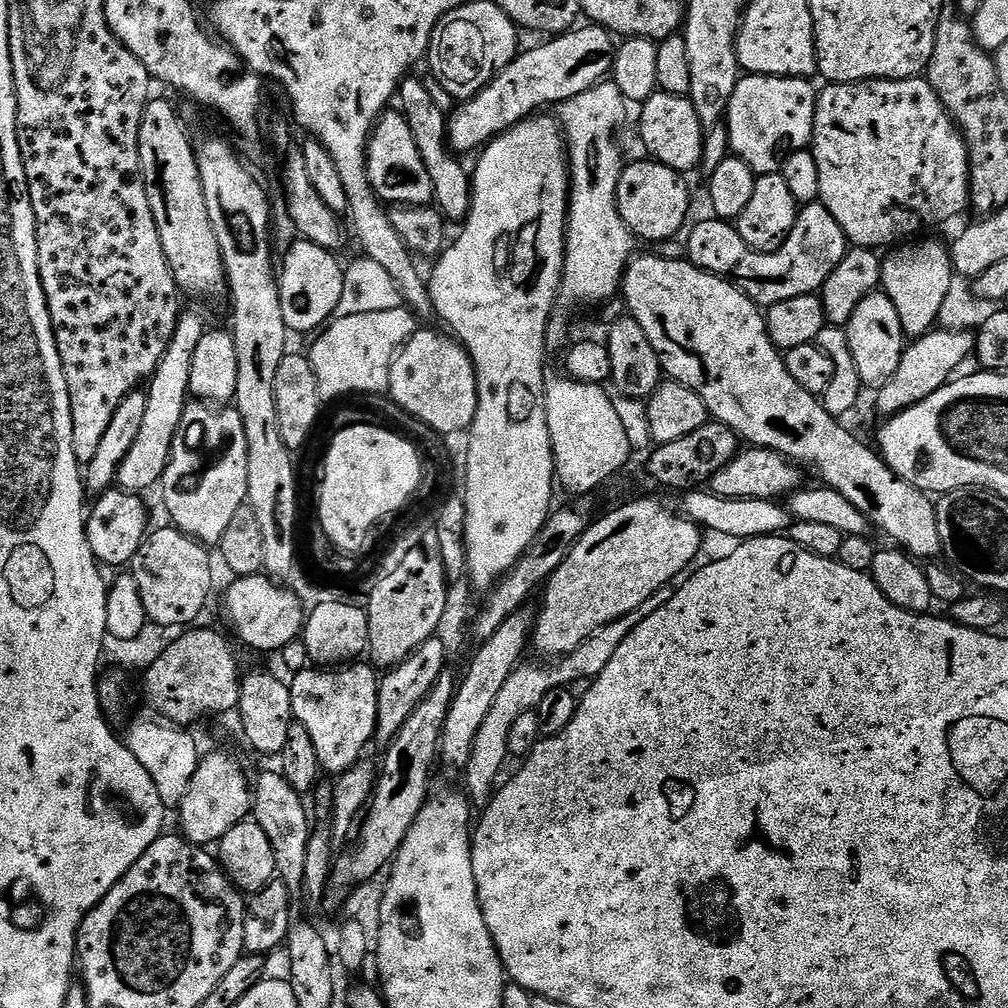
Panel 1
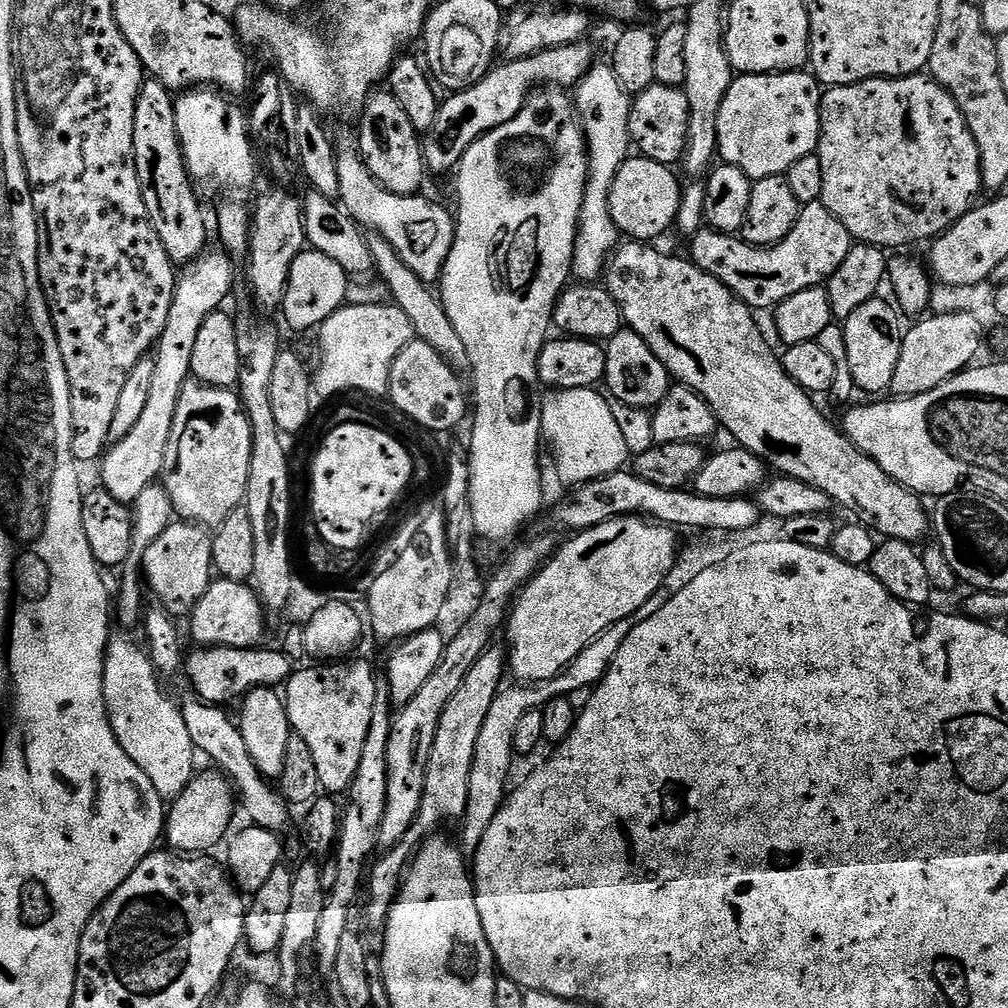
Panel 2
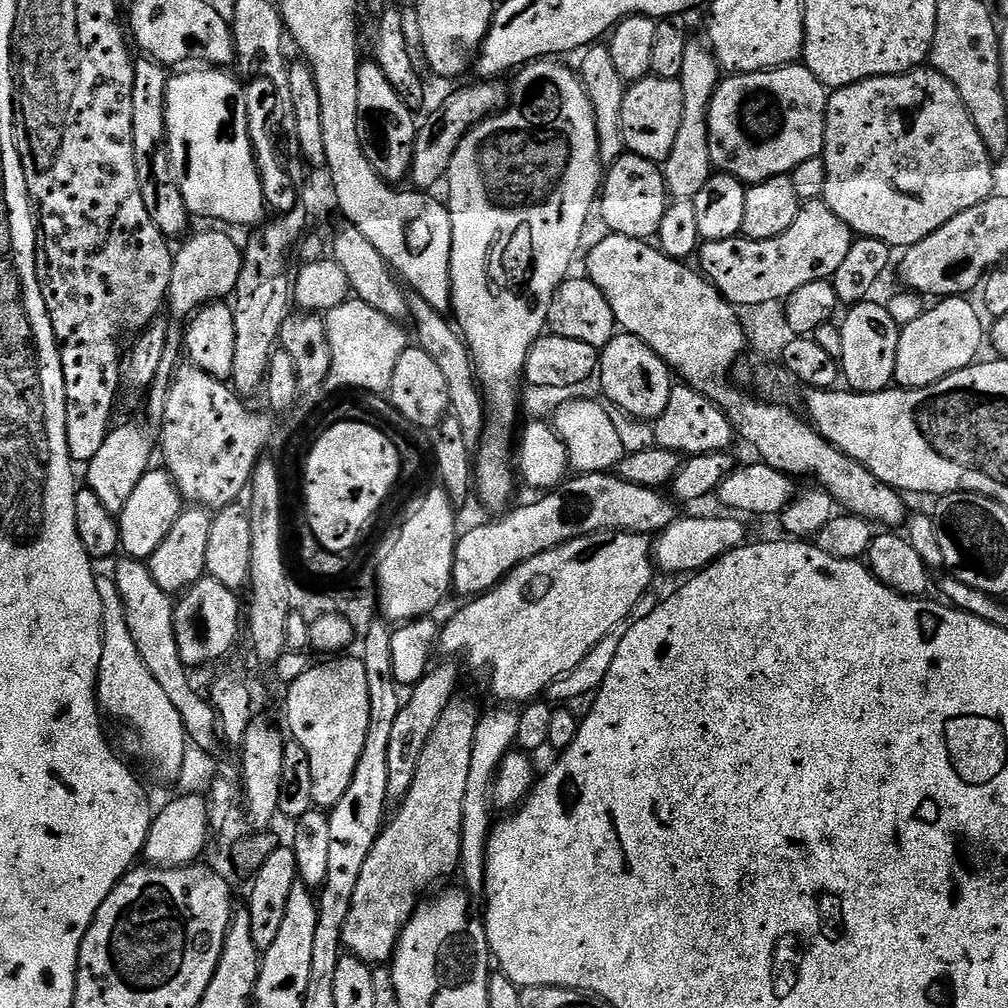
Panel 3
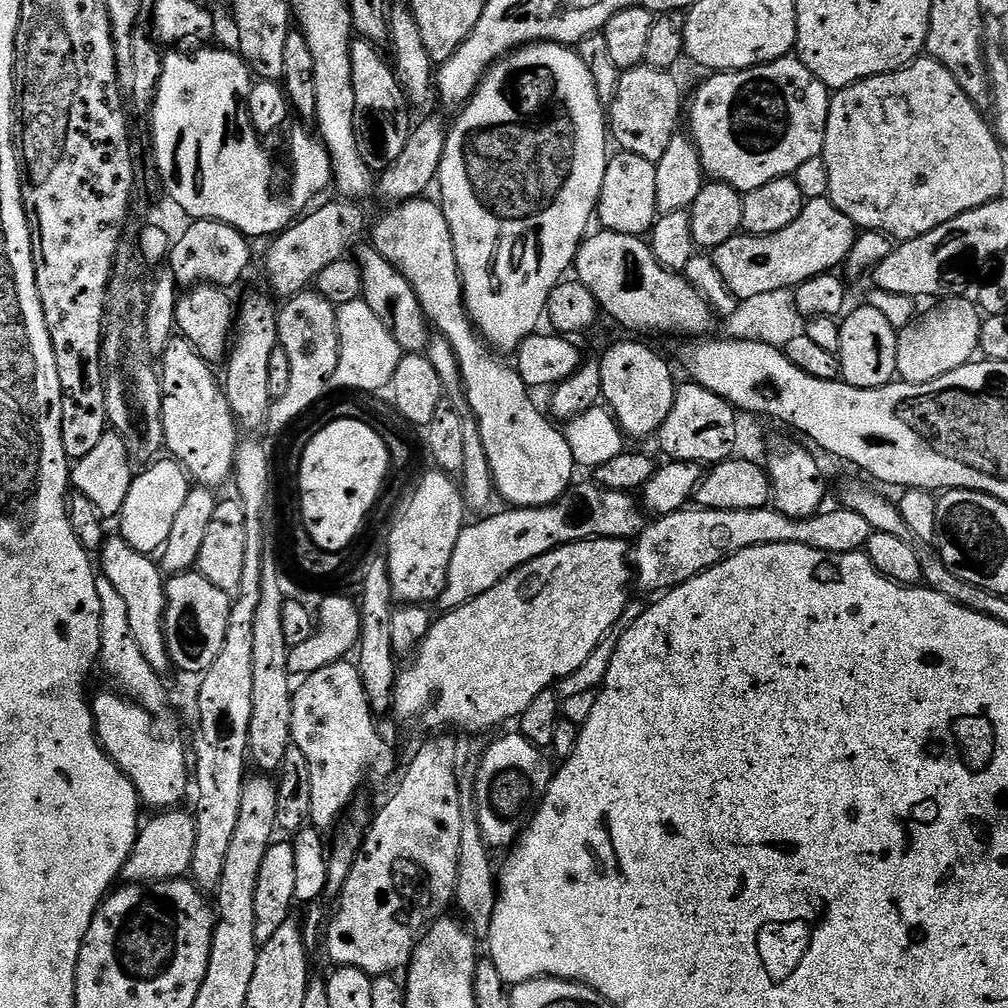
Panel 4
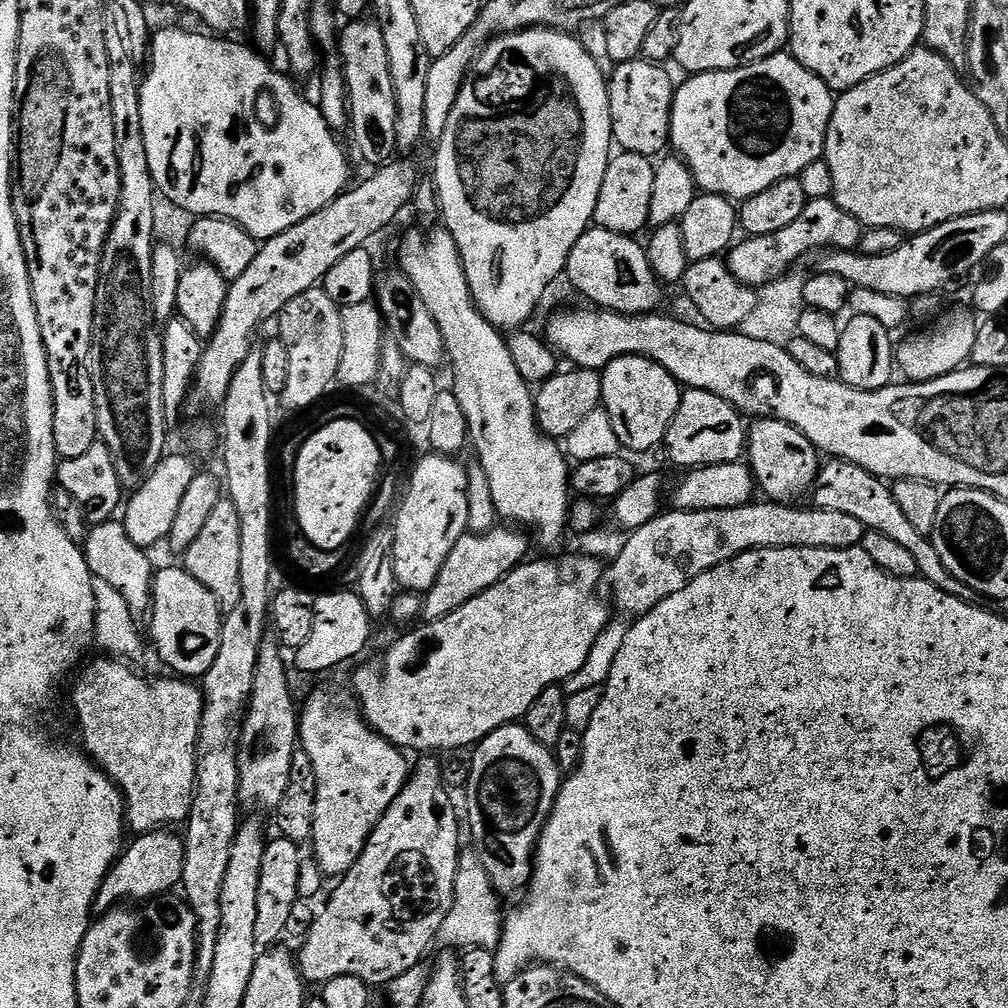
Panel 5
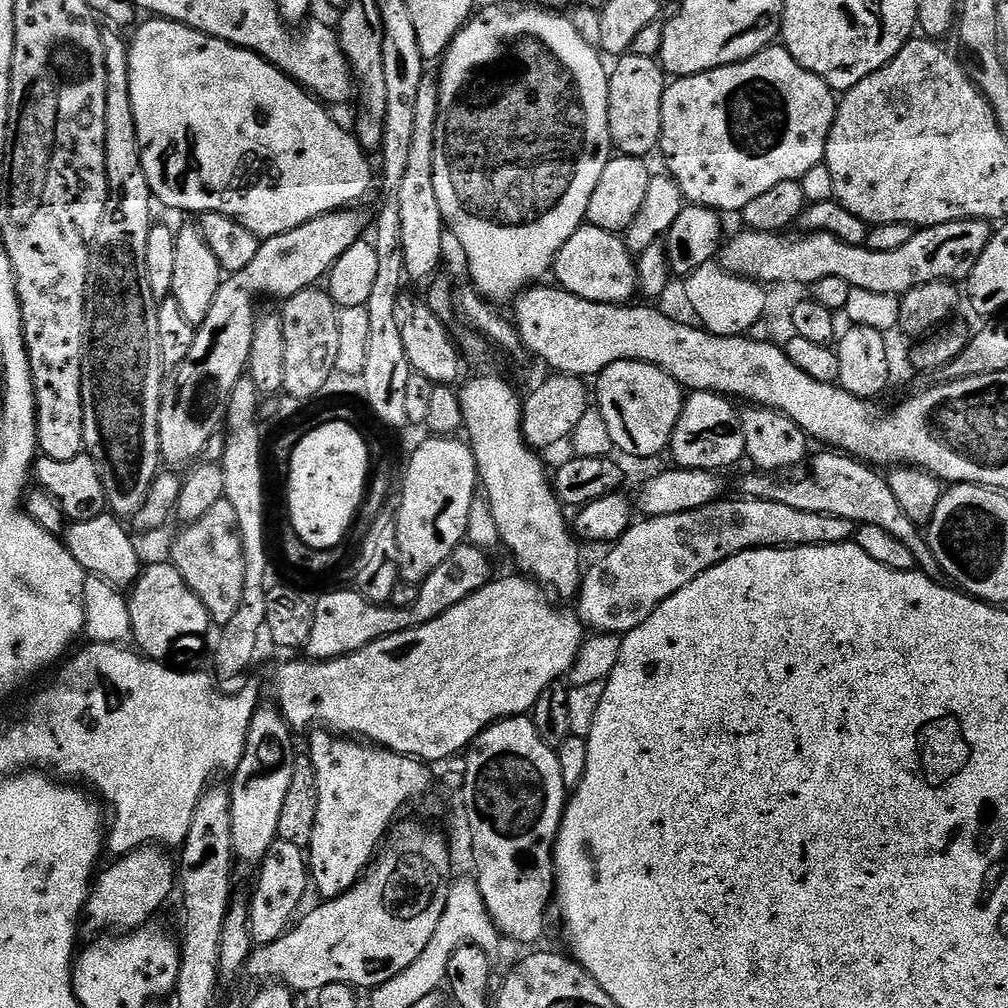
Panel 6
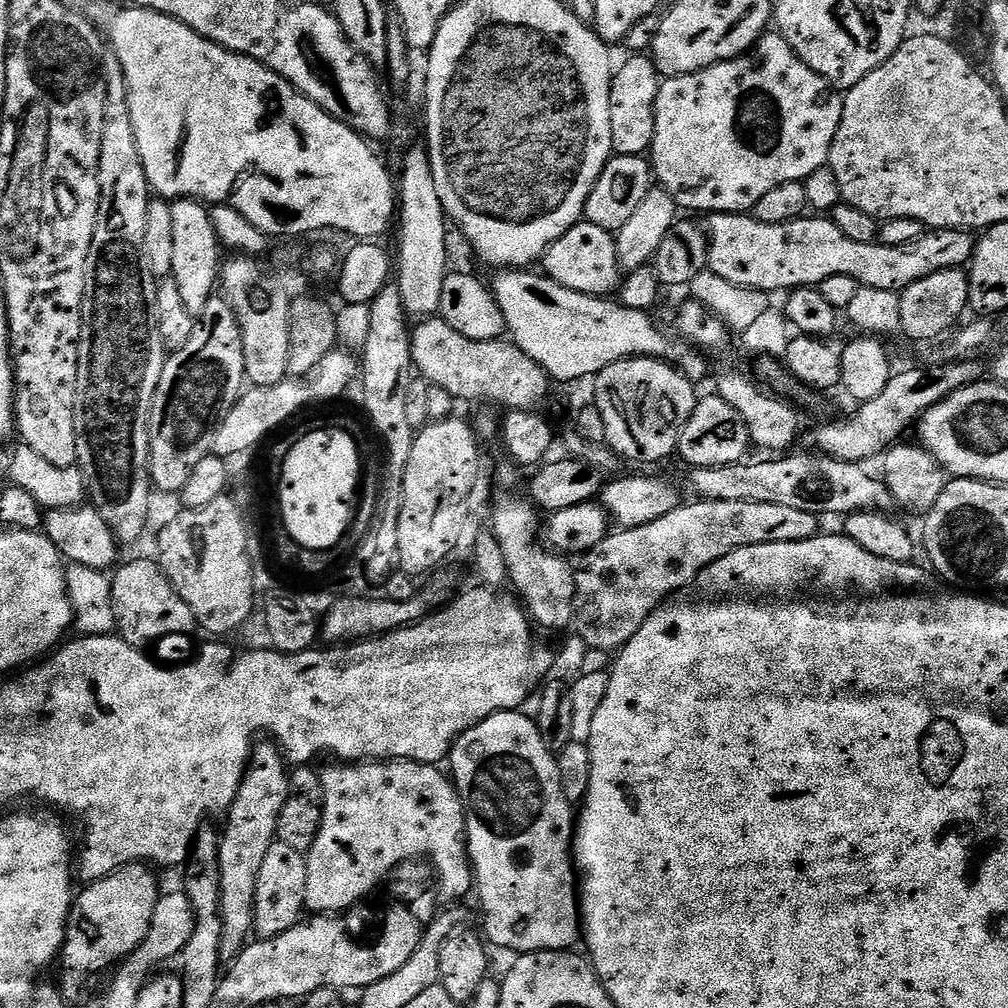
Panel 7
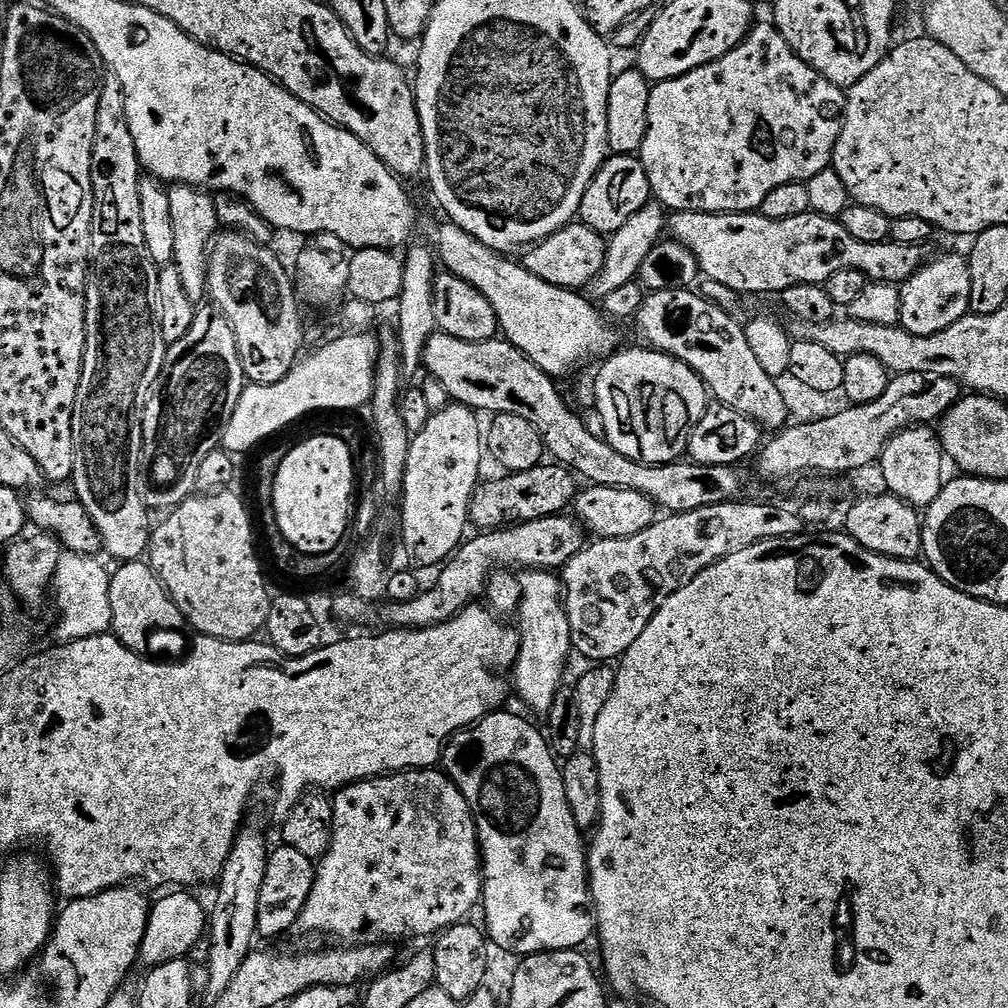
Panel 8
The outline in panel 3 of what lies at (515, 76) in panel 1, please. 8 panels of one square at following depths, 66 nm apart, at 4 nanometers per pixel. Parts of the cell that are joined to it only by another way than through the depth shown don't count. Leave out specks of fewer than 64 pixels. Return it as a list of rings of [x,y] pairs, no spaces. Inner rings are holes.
[[[475,82],[469,88],[460,88],[453,96],[448,96],[440,104],[440,109],[421,123],[416,129],[414,154],[412,155],[412,170],[410,180],[420,190],[432,190],[436,183],[443,181],[448,175],[448,167],[454,158],[454,150],[458,142],[476,124],[481,124],[484,119],[500,111],[509,103],[510,96],[500,82]]]

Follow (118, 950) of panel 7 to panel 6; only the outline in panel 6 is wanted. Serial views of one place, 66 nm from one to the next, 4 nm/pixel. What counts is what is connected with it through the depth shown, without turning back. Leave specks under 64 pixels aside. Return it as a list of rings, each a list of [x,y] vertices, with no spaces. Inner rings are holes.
[[[145,846],[143,848],[136,848],[132,852],[128,853],[127,856],[121,856],[115,862],[116,864],[112,864],[109,866],[108,869],[101,871],[99,875],[95,877],[94,883],[88,893],[88,900],[84,904],[84,911],[82,913],[82,928],[83,931],[86,933],[89,932],[89,937],[96,938],[99,937],[101,934],[108,934],[111,933],[113,930],[131,930],[133,928],[142,928],[145,924],[149,923],[153,919],[152,915],[155,914],[156,911],[159,910],[160,907],[163,906],[164,903],[168,900],[168,895],[171,892],[174,892],[174,889],[177,887],[178,884],[178,868],[177,865],[174,863],[173,857],[172,860],[168,856],[169,853],[165,851],[163,847],[160,846]]]

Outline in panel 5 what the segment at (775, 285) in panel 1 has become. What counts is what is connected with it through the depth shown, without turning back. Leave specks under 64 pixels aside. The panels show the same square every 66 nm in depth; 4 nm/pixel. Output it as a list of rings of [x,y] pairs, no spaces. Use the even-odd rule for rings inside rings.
[[[818,198],[810,200],[806,210],[802,210],[802,215],[791,226],[786,226],[786,230],[778,230],[778,234],[741,239],[727,253],[726,263],[738,283],[760,290],[780,277],[789,275],[795,269],[792,267],[811,252],[820,254],[825,250],[851,252],[859,249],[865,231],[858,218],[854,218],[854,214],[846,214],[846,210],[842,210],[842,206],[838,206],[835,200]]]

